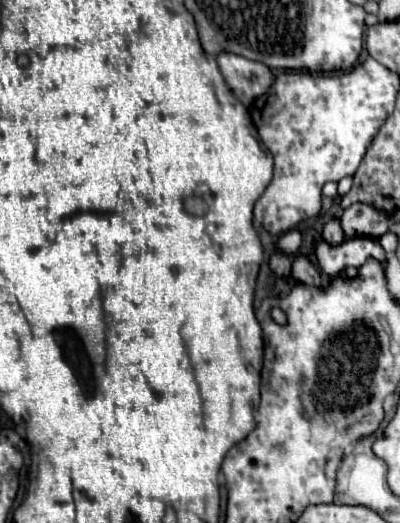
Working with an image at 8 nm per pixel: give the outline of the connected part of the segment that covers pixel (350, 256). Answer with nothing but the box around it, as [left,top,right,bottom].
[316,237,384,277]

